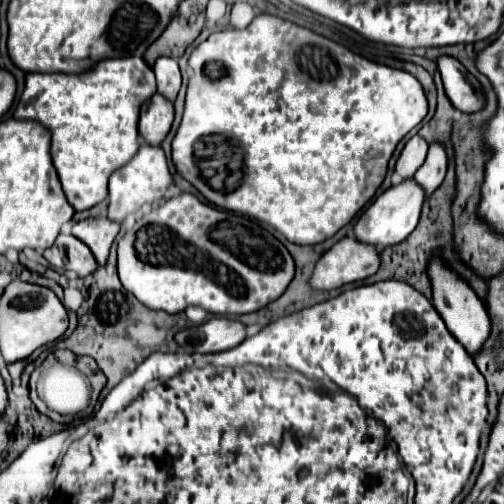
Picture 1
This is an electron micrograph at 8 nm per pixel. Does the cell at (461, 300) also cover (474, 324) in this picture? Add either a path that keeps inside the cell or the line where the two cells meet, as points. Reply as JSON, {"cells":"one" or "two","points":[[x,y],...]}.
{"cells":"one","points":[[468,322]]}

